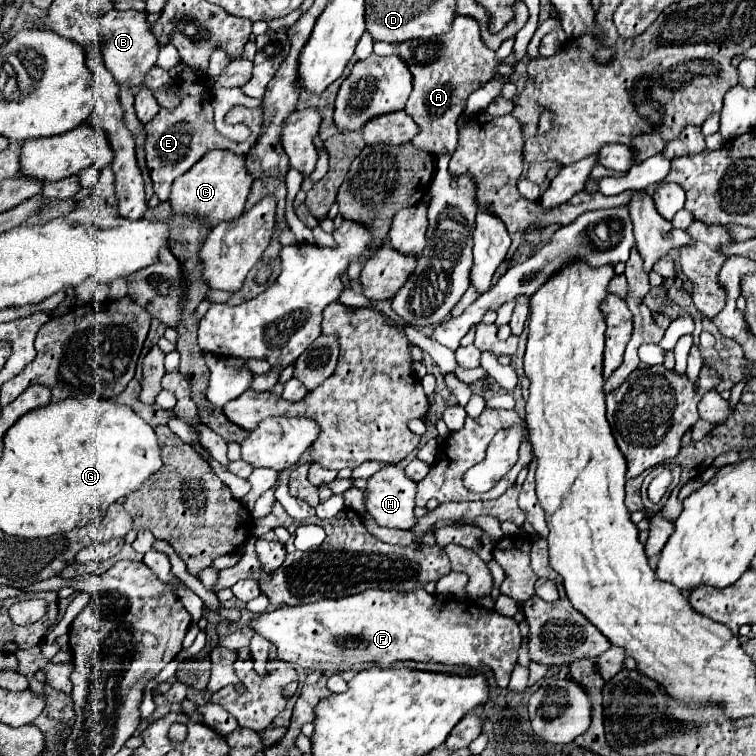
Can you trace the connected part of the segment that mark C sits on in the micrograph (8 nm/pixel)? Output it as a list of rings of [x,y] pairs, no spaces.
[[[218,148],[210,150],[210,154],[204,154],[202,162],[198,162],[194,170],[188,170],[174,180],[168,200],[174,212],[196,214],[198,218],[206,218],[206,222],[216,226],[224,220],[234,220],[244,212],[252,182],[254,180],[250,178],[250,174],[246,174],[246,156],[230,154],[230,150]]]

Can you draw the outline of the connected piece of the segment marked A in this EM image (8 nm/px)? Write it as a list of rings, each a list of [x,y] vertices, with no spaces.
[[[456,16],[452,30],[434,38],[414,38],[398,46],[398,54],[408,62],[414,76],[414,90],[406,104],[406,112],[414,118],[420,132],[410,140],[416,148],[434,154],[452,154],[458,144],[456,122],[466,110],[468,96],[490,82],[500,64],[512,64],[516,54],[512,52],[504,60],[496,60],[496,52],[490,50],[480,38],[480,26],[474,18]]]

